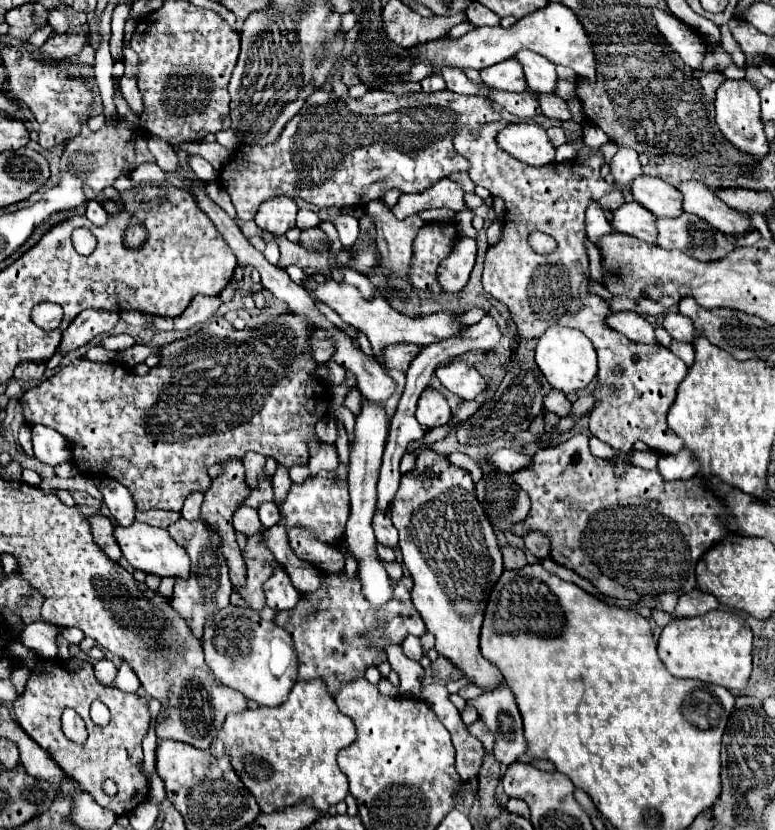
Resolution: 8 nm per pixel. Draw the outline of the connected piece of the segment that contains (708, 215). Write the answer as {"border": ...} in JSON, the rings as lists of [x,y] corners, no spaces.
{"border":[[[683,181],[677,185],[677,189],[683,195],[683,211],[689,211],[701,219],[705,219],[709,225],[723,233],[733,231],[745,231],[745,227],[751,227],[749,217],[737,215],[729,205],[725,205],[717,195],[715,189],[707,187],[701,181]]]}

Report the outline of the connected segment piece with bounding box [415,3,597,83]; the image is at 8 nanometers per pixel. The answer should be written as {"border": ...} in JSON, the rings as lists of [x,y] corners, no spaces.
{"border":[[[549,3],[549,7],[527,15],[525,19],[519,19],[513,27],[481,27],[473,29],[467,35],[459,39],[437,39],[429,45],[417,45],[417,61],[431,63],[435,71],[439,71],[443,65],[455,65],[455,67],[471,67],[471,69],[485,69],[489,65],[495,65],[499,61],[505,61],[509,57],[515,57],[521,49],[531,49],[535,53],[545,55],[551,63],[571,67],[579,77],[595,83],[597,81],[597,61],[595,51],[589,33],[585,31],[579,17],[563,3]]]}

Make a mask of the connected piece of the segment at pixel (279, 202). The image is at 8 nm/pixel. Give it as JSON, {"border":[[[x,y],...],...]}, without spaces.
{"border":[[[281,195],[261,203],[255,215],[255,223],[261,229],[271,231],[273,235],[285,235],[291,227],[295,227],[295,213],[297,213],[295,201],[291,197]]]}

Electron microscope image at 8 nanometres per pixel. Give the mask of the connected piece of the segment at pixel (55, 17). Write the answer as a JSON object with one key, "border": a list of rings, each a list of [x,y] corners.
{"border":[[[53,9],[49,13],[49,25],[55,29],[55,33],[67,33],[71,29],[67,15],[63,11],[57,11],[57,9]]]}

